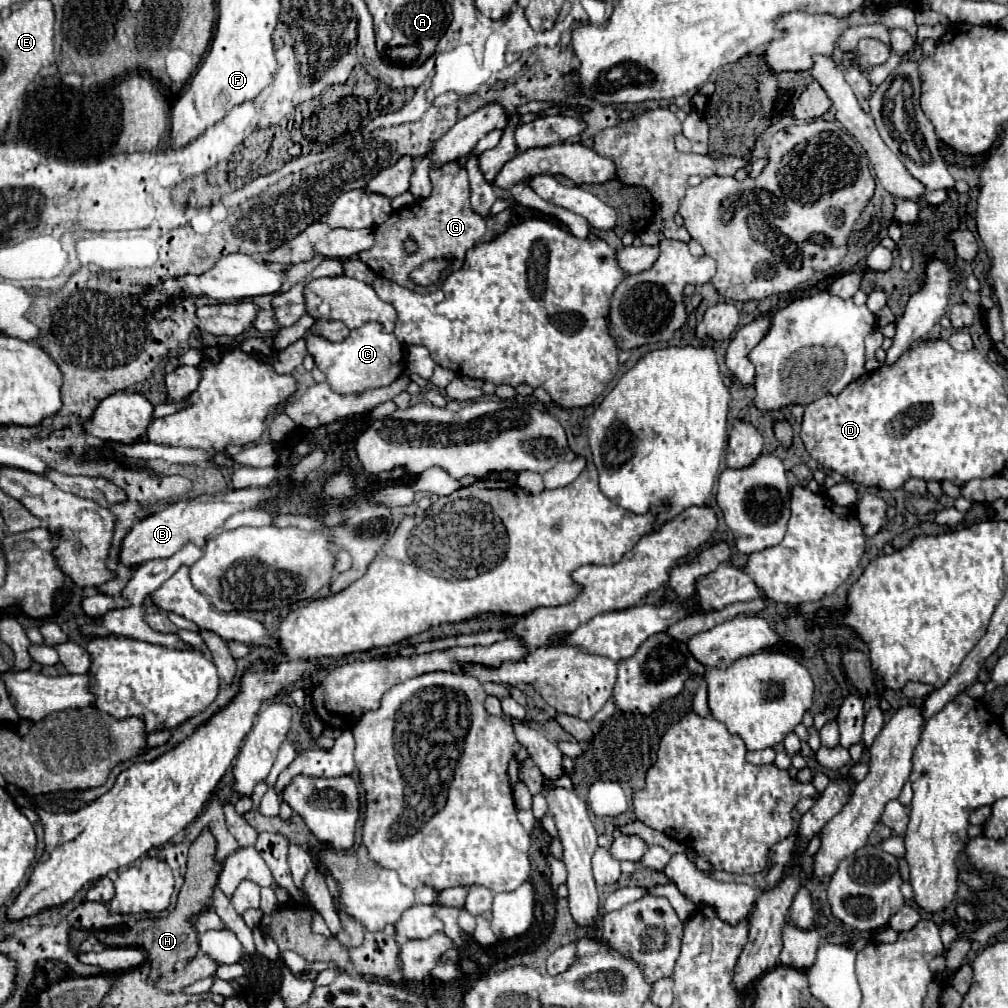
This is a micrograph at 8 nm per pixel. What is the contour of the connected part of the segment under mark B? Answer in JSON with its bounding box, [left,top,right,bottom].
[120,483,284,567]

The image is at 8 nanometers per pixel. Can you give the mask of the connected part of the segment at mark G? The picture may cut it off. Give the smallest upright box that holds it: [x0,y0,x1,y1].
[358,163,484,293]

